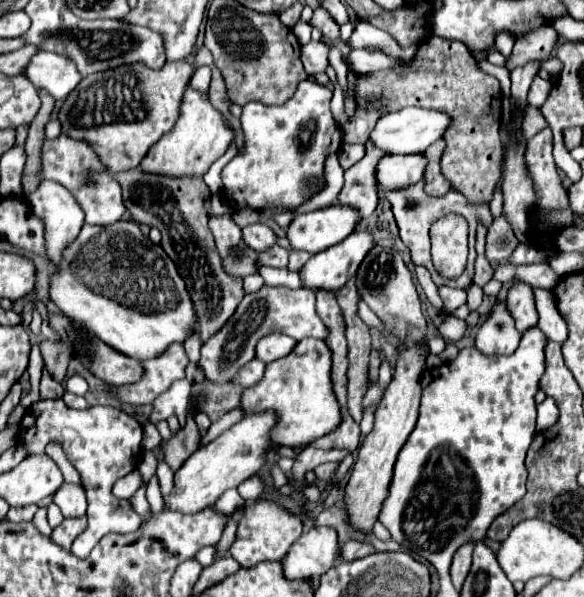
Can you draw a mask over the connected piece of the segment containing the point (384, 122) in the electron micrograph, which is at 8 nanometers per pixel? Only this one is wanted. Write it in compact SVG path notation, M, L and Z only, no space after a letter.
M404 107L396 113L388 113L382 115L370 135L370 139L374 139L374 143L378 143L378 147L390 151L390 153L418 153L418 151L426 151L434 141L442 139L444 133L448 131L452 119L448 113L442 111L434 111L434 109L420 109L420 107Z

